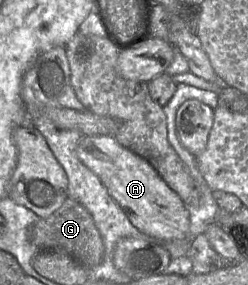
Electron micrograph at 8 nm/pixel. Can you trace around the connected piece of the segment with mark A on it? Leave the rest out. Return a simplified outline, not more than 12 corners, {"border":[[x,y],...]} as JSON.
{"border":[[83,136],[79,160],[130,222],[158,241],[189,235],[186,204],[111,136]]}

